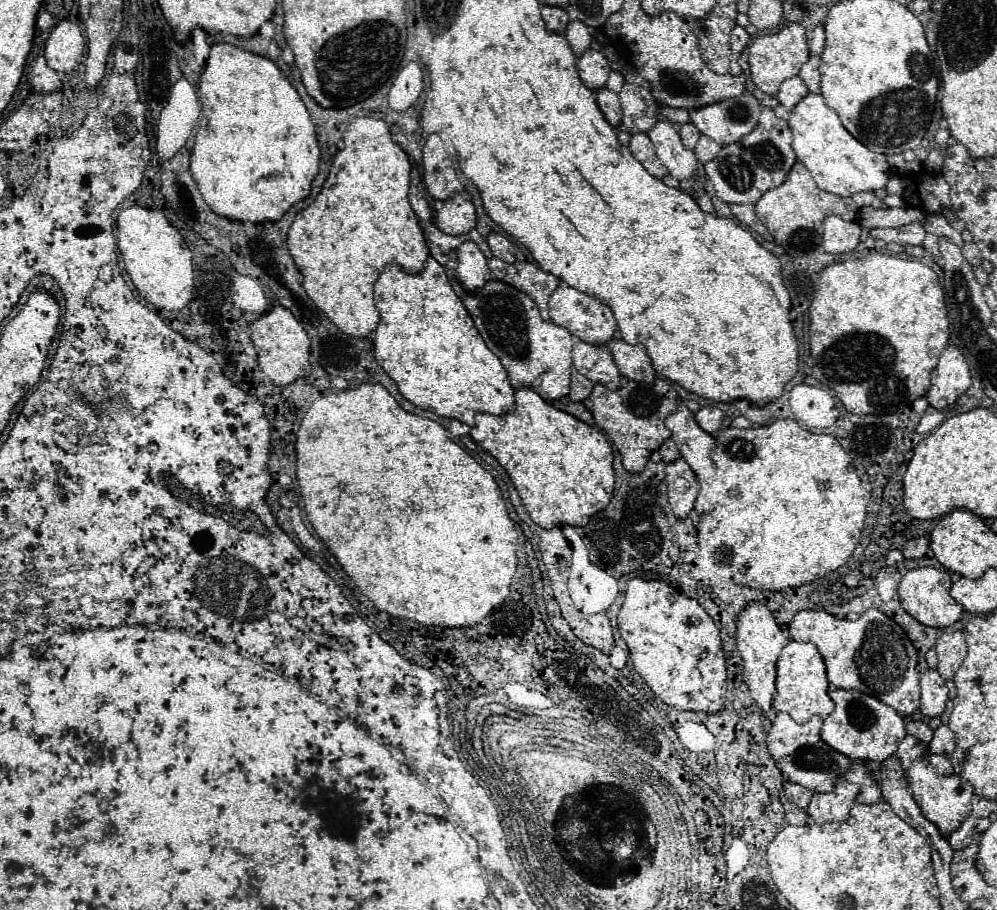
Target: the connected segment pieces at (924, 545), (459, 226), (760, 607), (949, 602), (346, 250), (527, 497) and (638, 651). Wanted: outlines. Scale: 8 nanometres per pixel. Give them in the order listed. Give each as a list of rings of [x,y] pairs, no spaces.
[[[922,536],[922,538],[918,538],[918,540],[912,540],[906,548],[904,548],[904,558],[920,558],[920,556],[924,556],[926,554],[926,550],[928,550],[928,540]]]
[[[452,196],[438,210],[438,228],[446,234],[468,234],[476,228],[476,206],[462,196]]]
[[[754,602],[748,604],[746,610],[740,612],[738,616],[738,624],[736,624],[736,644],[738,644],[738,652],[744,660],[744,682],[750,690],[752,700],[764,710],[768,712],[772,706],[772,698],[776,694],[776,660],[780,658],[782,648],[788,644],[788,638],[782,634],[776,618],[772,616],[772,612],[762,604],[762,602]]]
[[[918,566],[918,568],[908,570],[902,576],[902,580],[898,582],[898,596],[900,596],[904,610],[910,616],[914,616],[918,622],[922,622],[926,626],[946,628],[950,624],[954,624],[964,612],[964,608],[950,596],[950,586],[952,586],[952,580],[946,570],[940,570],[934,566]]]
[[[354,118],[344,134],[346,146],[336,154],[332,170],[324,182],[324,190],[316,200],[298,212],[290,234],[288,250],[302,272],[304,290],[310,300],[346,334],[368,338],[378,328],[380,314],[374,302],[374,284],[386,264],[398,264],[408,272],[418,272],[426,266],[430,250],[424,244],[418,216],[408,202],[410,164],[406,152],[392,142],[392,134],[384,120]]]
[[[530,388],[516,390],[516,410],[508,416],[478,414],[476,426],[472,428],[472,438],[488,450],[500,466],[504,466],[530,514],[530,518],[540,528],[562,528],[566,524],[586,526],[590,518],[604,510],[612,500],[614,490],[614,450],[610,440],[600,432],[584,424],[582,420],[554,408],[550,402],[542,400]]]
[[[634,578],[626,584],[624,604],[618,612],[618,630],[628,644],[632,664],[652,692],[674,710],[692,710],[692,712],[720,712],[726,706],[726,658],[720,640],[720,632],[714,620],[704,612],[704,608],[694,600],[668,586],[662,580],[642,580]]]

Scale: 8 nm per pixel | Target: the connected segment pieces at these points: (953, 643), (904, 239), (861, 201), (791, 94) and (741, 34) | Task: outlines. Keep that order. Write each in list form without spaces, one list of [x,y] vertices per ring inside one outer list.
[[[954,630],[954,632],[944,632],[938,636],[934,650],[938,654],[938,672],[944,678],[952,678],[962,660],[966,658],[966,642],[964,642],[964,632]]]
[[[920,222],[906,224],[902,228],[874,228],[870,230],[870,236],[882,240],[882,242],[896,242],[902,246],[922,246],[924,244],[924,228]]]
[[[858,192],[858,194],[852,196],[852,200],[854,200],[854,206],[856,206],[856,208],[862,208],[862,206],[876,206],[876,208],[882,208],[882,206],[884,206],[872,192]]]
[[[792,76],[792,78],[786,78],[780,84],[780,88],[778,88],[778,100],[790,112],[800,102],[800,98],[804,98],[808,92],[810,90],[806,88],[806,84],[798,76]]]
[[[736,26],[732,30],[732,34],[730,34],[730,48],[732,48],[732,52],[734,54],[740,54],[744,50],[744,46],[748,44],[748,40],[750,40],[748,32],[742,26]]]

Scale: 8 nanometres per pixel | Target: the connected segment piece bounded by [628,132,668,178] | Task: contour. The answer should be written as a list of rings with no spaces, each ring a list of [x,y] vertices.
[[[636,132],[632,136],[632,142],[630,142],[630,152],[634,154],[634,158],[656,178],[664,178],[668,174],[668,170],[658,162],[656,154],[654,154],[654,146],[650,142],[650,138],[644,134],[644,132]]]

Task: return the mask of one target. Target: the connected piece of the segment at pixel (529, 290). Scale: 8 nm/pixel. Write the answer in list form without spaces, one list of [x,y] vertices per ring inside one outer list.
[[[490,258],[490,270],[492,270],[492,276],[496,280],[502,280],[502,282],[508,282],[512,286],[516,286],[518,290],[526,292],[538,306],[540,310],[540,316],[548,322],[548,302],[550,296],[553,294],[560,284],[560,280],[550,274],[550,272],[544,272],[538,264],[534,262],[514,262],[514,264],[506,264],[498,258]]]

